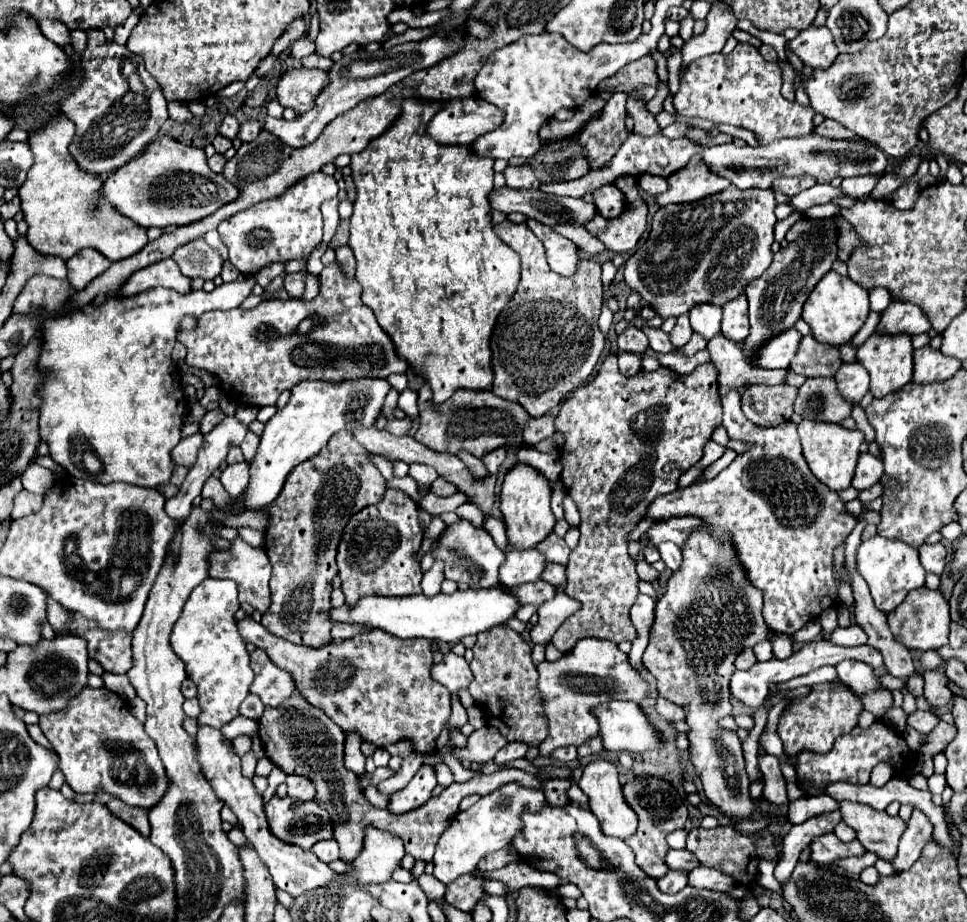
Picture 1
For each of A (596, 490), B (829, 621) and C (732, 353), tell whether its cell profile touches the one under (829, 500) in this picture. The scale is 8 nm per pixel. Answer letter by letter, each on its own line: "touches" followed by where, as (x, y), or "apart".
A: touches (656, 498)
B: touches (824, 610)
C: touches (731, 391)

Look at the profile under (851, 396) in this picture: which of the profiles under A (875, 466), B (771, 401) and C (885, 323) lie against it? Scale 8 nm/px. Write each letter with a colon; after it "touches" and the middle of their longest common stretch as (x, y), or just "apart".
A: apart
B: apart
C: apart

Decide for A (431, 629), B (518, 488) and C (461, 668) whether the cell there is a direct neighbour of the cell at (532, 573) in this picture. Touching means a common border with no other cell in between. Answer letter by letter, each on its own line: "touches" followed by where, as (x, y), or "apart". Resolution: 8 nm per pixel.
A: touches (504, 586)
B: touches (523, 548)
C: apart

